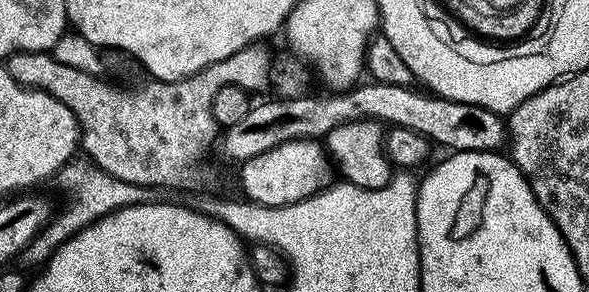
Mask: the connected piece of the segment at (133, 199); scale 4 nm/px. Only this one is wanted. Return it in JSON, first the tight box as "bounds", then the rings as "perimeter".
{"bounds":[22,161,157,264],"perimeter":[[[72,161],[67,163],[59,171],[57,182],[61,190],[67,194],[67,208],[56,214],[51,222],[43,228],[43,232],[33,240],[23,251],[22,262],[46,264],[52,253],[65,241],[72,239],[81,229],[93,225],[101,217],[105,217],[114,211],[120,211],[122,207],[132,207],[138,203],[154,203],[157,199],[157,191],[154,187],[138,187],[129,181],[121,181],[90,162]]]}

